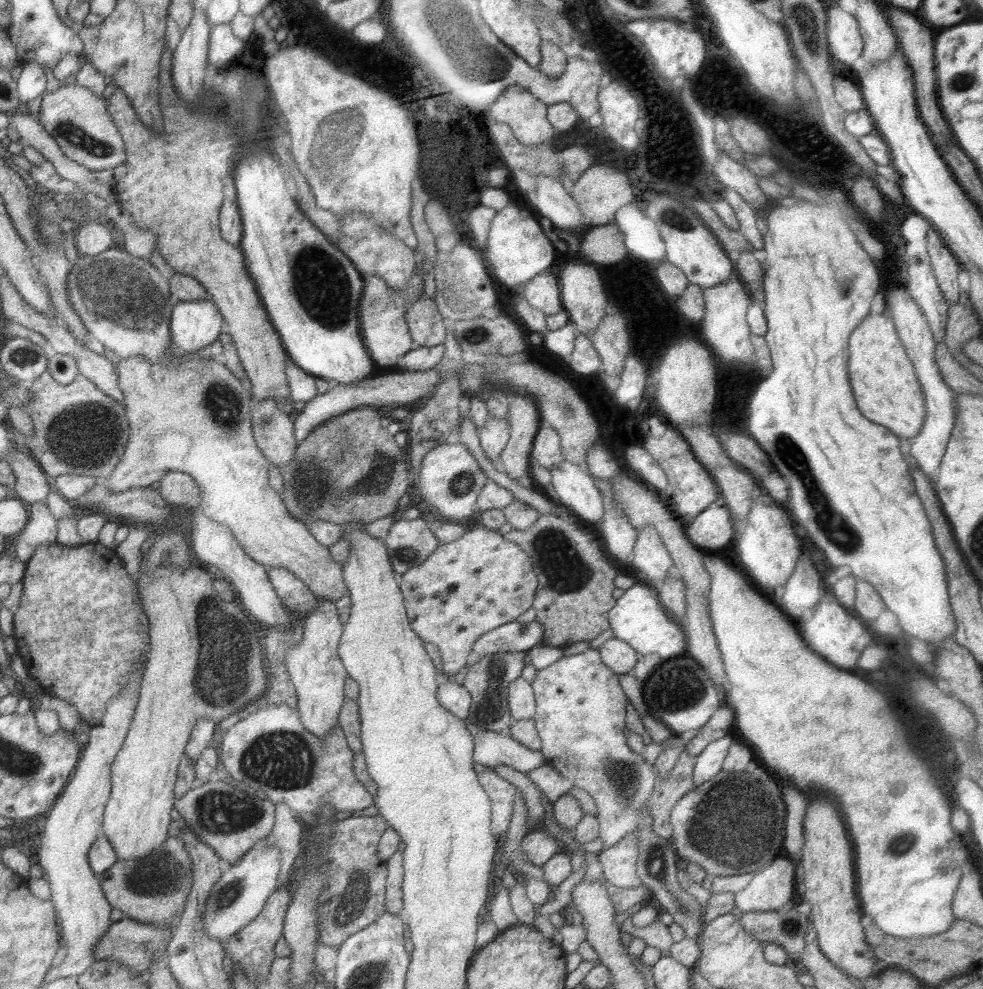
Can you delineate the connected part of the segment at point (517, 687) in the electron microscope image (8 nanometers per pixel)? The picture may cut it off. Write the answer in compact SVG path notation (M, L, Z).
M521 676L507 686L507 702L511 710L511 720L531 720L535 716L535 694L527 680Z

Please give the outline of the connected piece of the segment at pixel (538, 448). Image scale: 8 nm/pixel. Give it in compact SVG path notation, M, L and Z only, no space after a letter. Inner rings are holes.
M547 424L539 426L539 432L533 438L531 460L549 472L555 470L561 462L565 462L565 458L561 454L561 440L559 440L557 432L553 428L549 428Z

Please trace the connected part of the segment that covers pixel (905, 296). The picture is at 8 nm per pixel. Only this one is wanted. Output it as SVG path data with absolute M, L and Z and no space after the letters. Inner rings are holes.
M891 286L885 292L885 308L887 308L887 312L889 312L889 316L895 324L895 330L897 330L897 336L899 336L901 344L905 346L909 362L913 364L913 372L917 376L917 382L921 384L925 410L927 410L919 434L909 444L905 444L905 450L913 456L913 460L917 462L917 468L929 480L935 482L937 474L939 474L941 458L945 456L947 442L949 442L953 426L955 426L955 408L953 408L955 394L949 390L949 386L943 384L943 378L937 372L937 366L935 366L935 346L937 346L937 342L933 338L933 332L929 328L927 318L923 316L923 310L917 306L917 302L911 298L911 294L905 288Z

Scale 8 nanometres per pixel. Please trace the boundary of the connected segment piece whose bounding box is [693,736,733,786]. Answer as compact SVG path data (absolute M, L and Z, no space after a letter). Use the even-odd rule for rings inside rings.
M723 736L719 740L713 740L699 756L693 768L693 784L701 786L705 780L711 780L717 776L723 768L723 760L731 748L733 740L729 736Z

